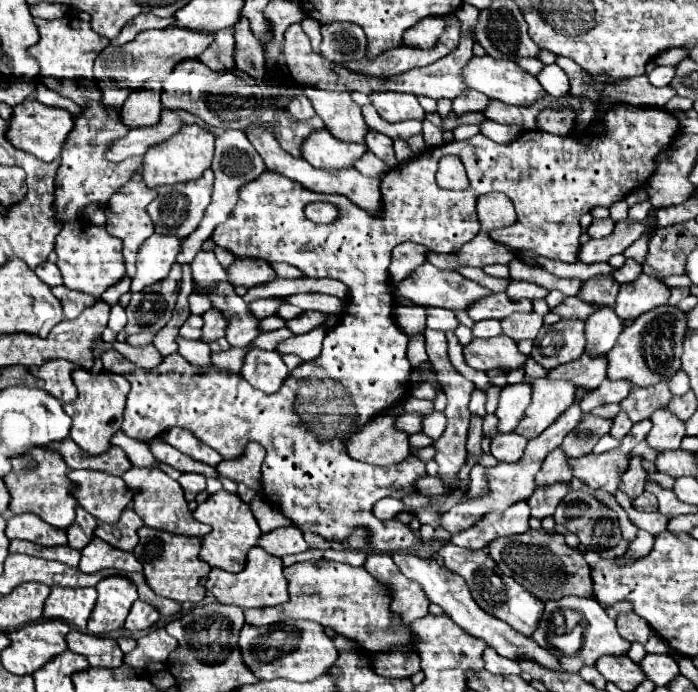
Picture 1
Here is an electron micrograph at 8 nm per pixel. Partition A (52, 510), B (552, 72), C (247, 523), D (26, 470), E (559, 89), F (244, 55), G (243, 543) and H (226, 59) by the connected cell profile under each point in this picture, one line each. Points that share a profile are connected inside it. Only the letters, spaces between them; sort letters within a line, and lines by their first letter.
A D
B E
C G
F
H

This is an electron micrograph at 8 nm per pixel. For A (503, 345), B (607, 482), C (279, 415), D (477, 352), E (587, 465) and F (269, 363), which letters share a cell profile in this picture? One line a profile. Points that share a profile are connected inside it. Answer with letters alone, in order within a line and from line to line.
A D
B E
C
F

